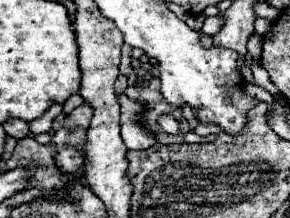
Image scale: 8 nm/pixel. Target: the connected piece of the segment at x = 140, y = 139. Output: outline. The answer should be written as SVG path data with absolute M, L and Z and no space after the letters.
M118 94L118 102L122 106L122 138L128 150L144 150L152 146L152 134L144 134L136 122L132 122L132 110L136 110L136 102L128 100L124 94Z

